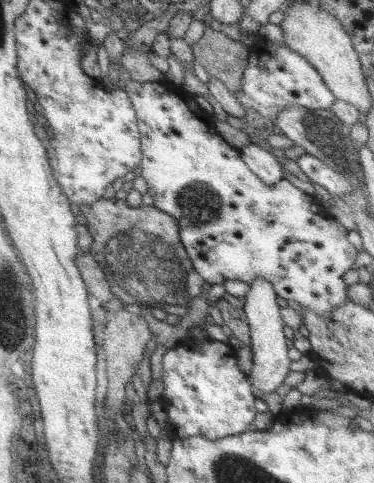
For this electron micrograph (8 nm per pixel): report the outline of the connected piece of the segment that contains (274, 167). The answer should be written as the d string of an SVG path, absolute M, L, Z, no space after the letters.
M248 142L239 150L240 158L248 170L255 174L265 186L272 187L282 179L280 164L272 153Z

